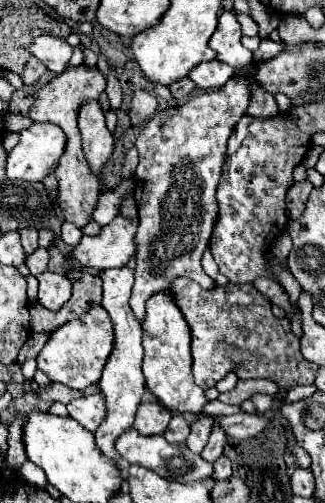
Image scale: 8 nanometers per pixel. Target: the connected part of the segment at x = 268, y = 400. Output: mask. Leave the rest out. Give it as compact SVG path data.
M253 395L251 401L255 403L255 409L257 409L259 413L263 413L263 411L269 411L269 409L273 407L275 395Z

